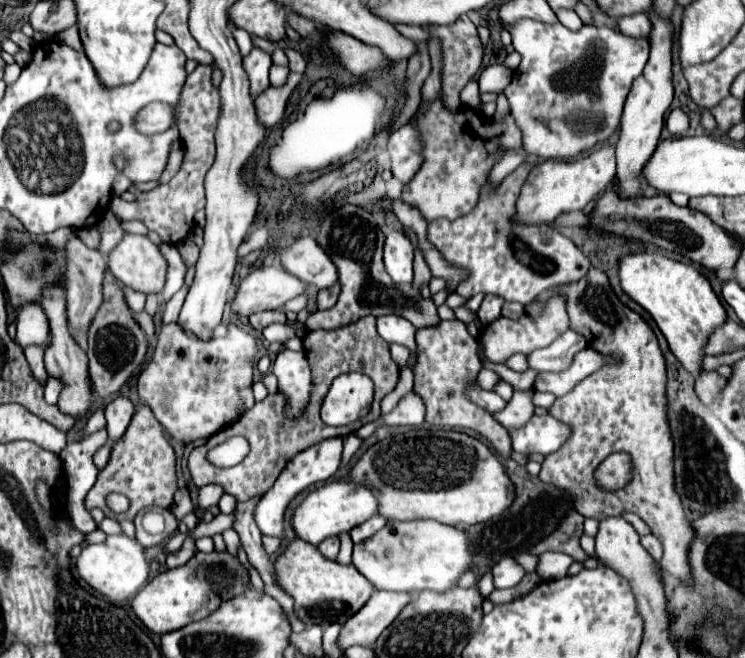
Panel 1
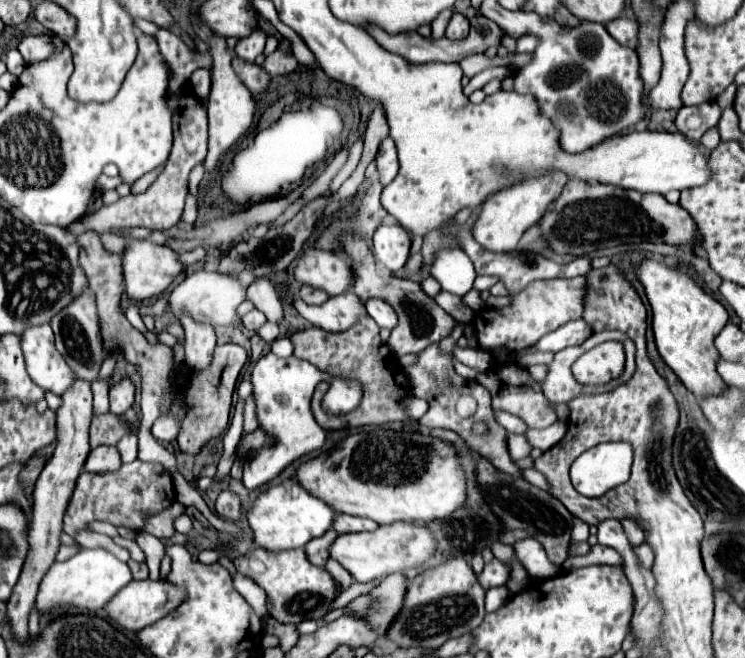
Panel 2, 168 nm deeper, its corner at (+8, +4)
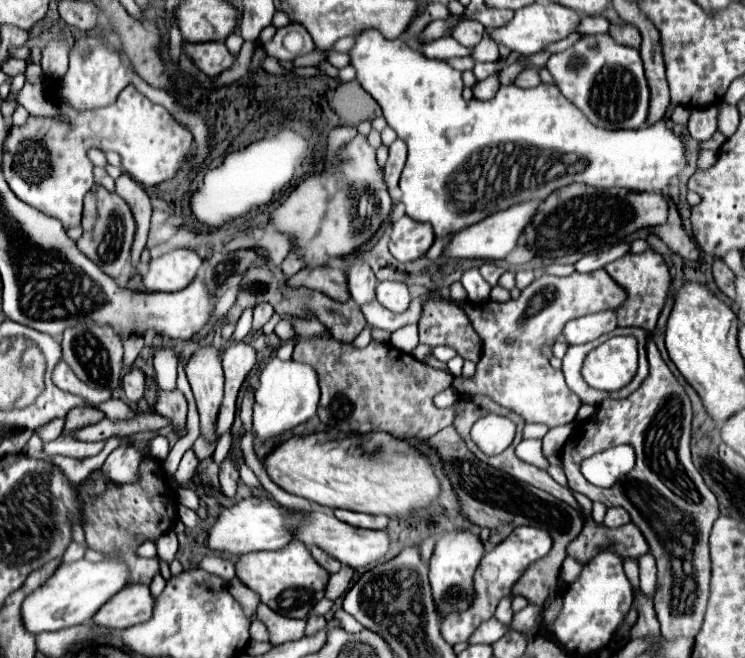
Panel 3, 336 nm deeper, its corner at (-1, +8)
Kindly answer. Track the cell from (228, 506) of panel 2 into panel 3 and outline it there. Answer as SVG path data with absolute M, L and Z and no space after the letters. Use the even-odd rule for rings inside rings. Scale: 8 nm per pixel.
M228 454L228 458L220 466L220 492L228 498L234 498L238 480L240 480L240 476L238 476L238 470L234 468L234 464L232 464L232 454Z

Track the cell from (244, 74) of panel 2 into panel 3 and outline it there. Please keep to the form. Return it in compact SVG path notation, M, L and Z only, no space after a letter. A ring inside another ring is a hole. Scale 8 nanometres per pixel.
M224 42L186 44L184 50L196 62L196 66L204 70L208 76L218 76L236 62L236 56L230 54Z

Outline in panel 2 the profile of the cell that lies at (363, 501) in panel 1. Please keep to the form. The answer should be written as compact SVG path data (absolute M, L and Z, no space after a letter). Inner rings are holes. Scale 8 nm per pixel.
M281 484L271 486L269 490L261 492L251 504L251 508L247 510L247 522L249 522L253 544L269 552L303 548L309 540L323 536L327 530L331 530L333 516L335 516L333 508L327 508L323 500L305 492L299 484L293 484L291 488L285 488Z

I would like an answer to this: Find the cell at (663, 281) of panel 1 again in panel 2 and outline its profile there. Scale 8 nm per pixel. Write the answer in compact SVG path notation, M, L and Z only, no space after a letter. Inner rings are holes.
M657 260L641 262L637 276L645 286L647 298L653 308L655 342L665 364L679 376L685 388L691 388L697 400L723 394L727 386L717 374L719 352L713 340L729 320L727 310L713 296L705 294L687 274L667 268Z

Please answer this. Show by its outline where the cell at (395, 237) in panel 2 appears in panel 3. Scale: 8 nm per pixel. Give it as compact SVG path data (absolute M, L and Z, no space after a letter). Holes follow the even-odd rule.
M402 216L392 224L388 250L398 262L412 262L424 256L432 246L432 242L434 232L430 224L422 224L408 216Z

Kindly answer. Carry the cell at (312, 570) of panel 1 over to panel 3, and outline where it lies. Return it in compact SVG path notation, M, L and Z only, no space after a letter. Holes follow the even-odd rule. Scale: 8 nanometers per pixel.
M292 540L278 552L250 552L240 556L236 562L236 576L258 592L264 604L288 618L306 618L312 606L324 598L330 580L330 574L316 564L310 550L300 540Z

